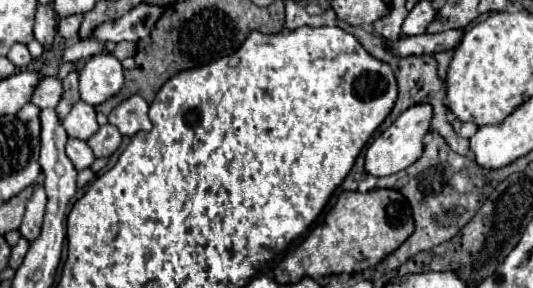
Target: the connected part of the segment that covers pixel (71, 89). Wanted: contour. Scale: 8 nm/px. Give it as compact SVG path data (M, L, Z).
M71 71L65 79L63 79L63 99L59 101L59 105L55 107L55 113L61 119L67 117L67 113L71 111L71 107L79 101L79 89L77 89L77 73Z

